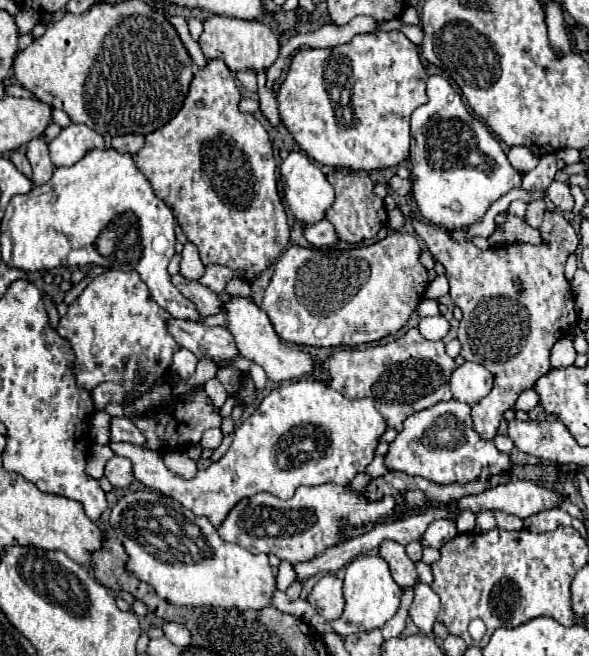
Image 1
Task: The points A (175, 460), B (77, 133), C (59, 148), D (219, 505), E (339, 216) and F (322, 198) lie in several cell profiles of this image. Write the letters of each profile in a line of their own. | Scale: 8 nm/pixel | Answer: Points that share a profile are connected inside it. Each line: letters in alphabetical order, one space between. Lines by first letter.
A
B C
D
E
F

